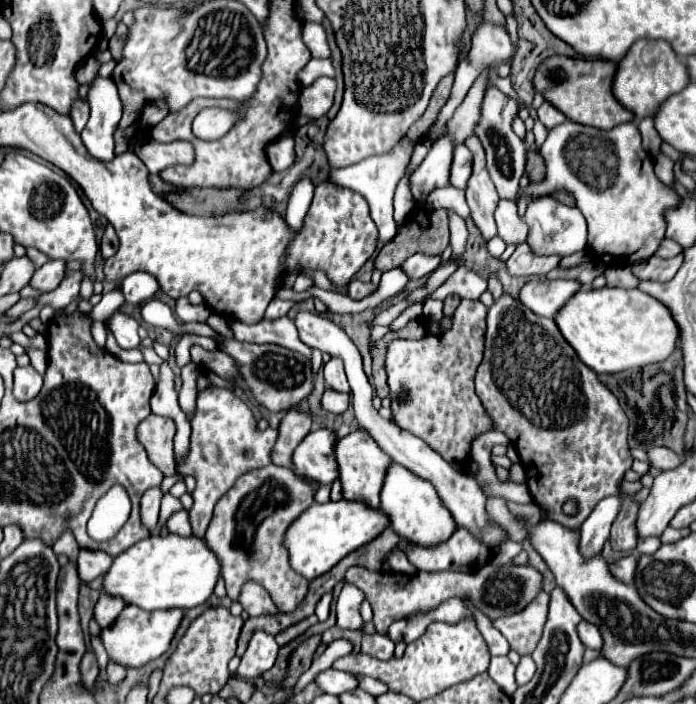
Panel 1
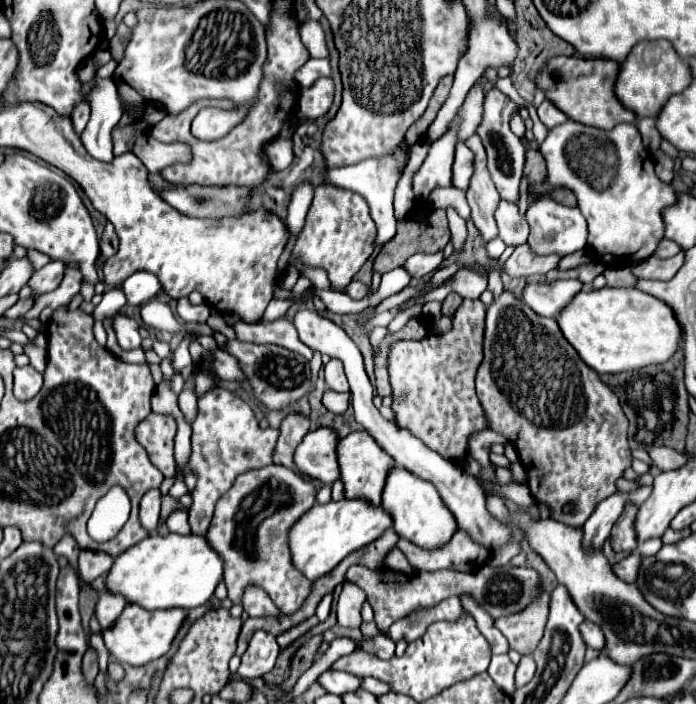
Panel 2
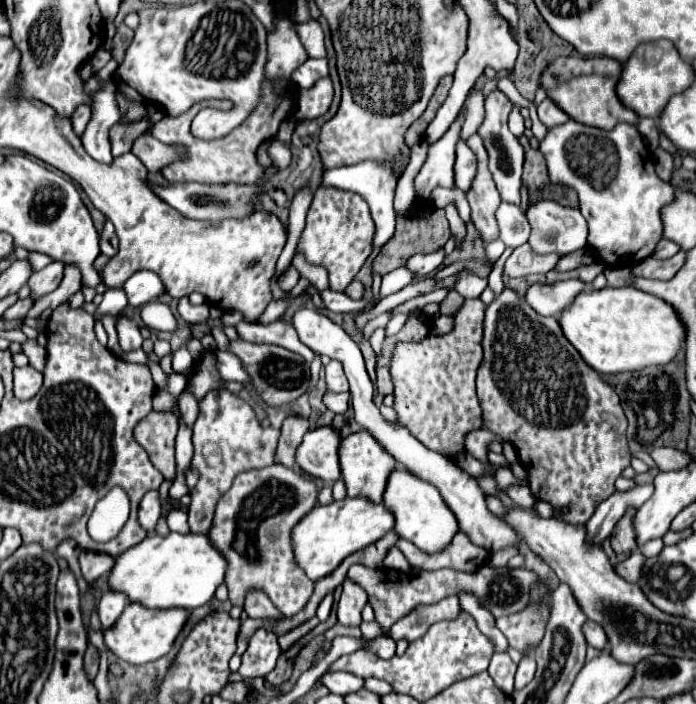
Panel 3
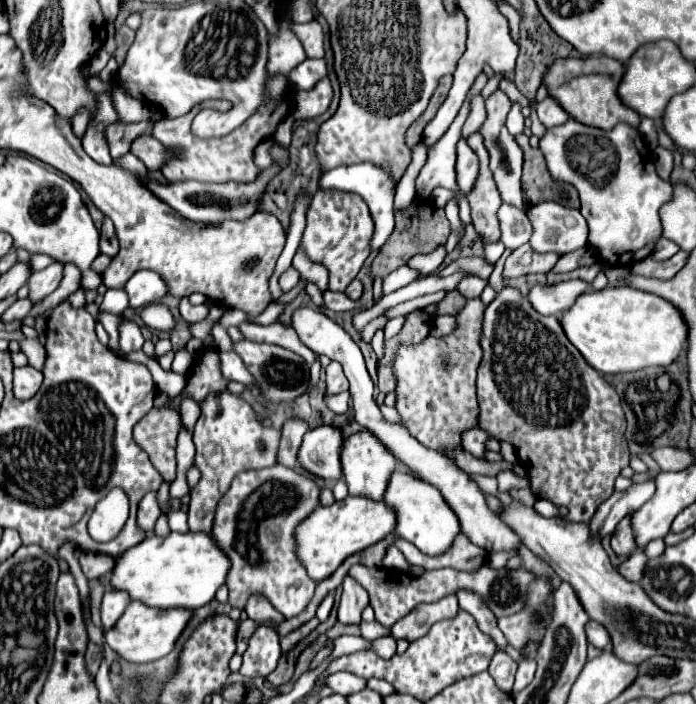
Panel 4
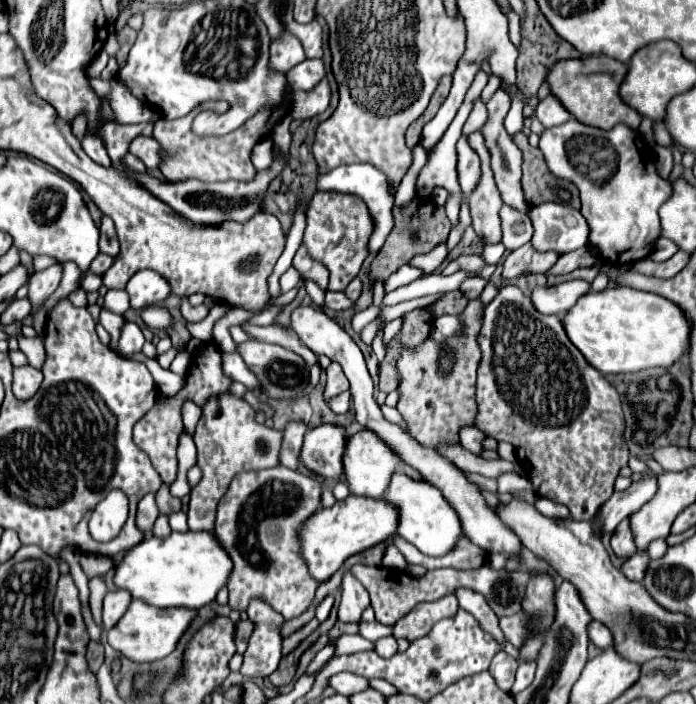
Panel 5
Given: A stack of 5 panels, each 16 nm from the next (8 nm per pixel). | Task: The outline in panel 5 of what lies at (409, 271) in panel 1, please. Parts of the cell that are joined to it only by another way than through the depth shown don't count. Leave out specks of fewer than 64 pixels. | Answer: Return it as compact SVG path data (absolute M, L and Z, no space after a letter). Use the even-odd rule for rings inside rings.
M438 244L432 252L428 252L428 254L420 254L420 256L414 256L408 264L414 266L414 268L418 268L418 270L422 270L422 274L432 274L432 272L436 272L436 268L444 262L446 254L448 254L446 244Z

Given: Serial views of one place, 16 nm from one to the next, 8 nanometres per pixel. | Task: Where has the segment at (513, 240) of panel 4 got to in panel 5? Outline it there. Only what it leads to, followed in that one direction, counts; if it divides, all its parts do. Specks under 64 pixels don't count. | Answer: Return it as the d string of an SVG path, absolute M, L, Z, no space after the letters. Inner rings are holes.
M504 204L500 208L500 220L502 220L502 244L508 250L516 250L522 244L530 242L532 224L524 212L516 212L516 208L508 208L508 204Z

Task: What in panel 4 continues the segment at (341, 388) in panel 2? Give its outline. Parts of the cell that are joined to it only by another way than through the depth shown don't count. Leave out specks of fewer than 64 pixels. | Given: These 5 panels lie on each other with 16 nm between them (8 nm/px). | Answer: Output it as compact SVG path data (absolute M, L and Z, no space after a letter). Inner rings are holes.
M332 360L326 366L326 394L340 394L346 390L348 390L348 380L342 372L342 366Z

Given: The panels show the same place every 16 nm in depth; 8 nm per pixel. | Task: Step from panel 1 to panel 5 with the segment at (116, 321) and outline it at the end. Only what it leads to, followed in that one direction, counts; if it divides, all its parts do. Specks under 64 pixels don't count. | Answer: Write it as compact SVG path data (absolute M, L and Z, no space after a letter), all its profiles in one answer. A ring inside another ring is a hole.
M124 322L122 324L122 328L120 328L120 346L118 346L118 350L120 350L120 354L122 356L130 356L130 354L134 354L134 352L140 352L142 350L142 346L144 346L144 336L142 336L142 332L140 332L140 328L134 324L134 322Z

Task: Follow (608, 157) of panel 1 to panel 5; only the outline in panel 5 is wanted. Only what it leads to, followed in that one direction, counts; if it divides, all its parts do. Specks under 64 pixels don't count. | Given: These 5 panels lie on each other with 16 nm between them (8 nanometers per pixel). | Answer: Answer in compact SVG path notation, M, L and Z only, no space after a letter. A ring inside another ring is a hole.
M570 118L566 124L548 128L542 134L540 150L546 158L546 164L552 172L552 176L556 176L560 180L568 180L578 188L580 202L582 202L580 212L590 226L588 242L600 254L600 258L604 258L612 266L622 266L622 264L634 264L634 262L650 256L656 240L660 238L660 230L662 230L660 218L658 218L658 208L666 200L670 200L672 184L658 176L658 172L654 168L654 156L646 148L638 130L628 128L626 124L618 124L606 132L600 128L580 124L578 120Z

